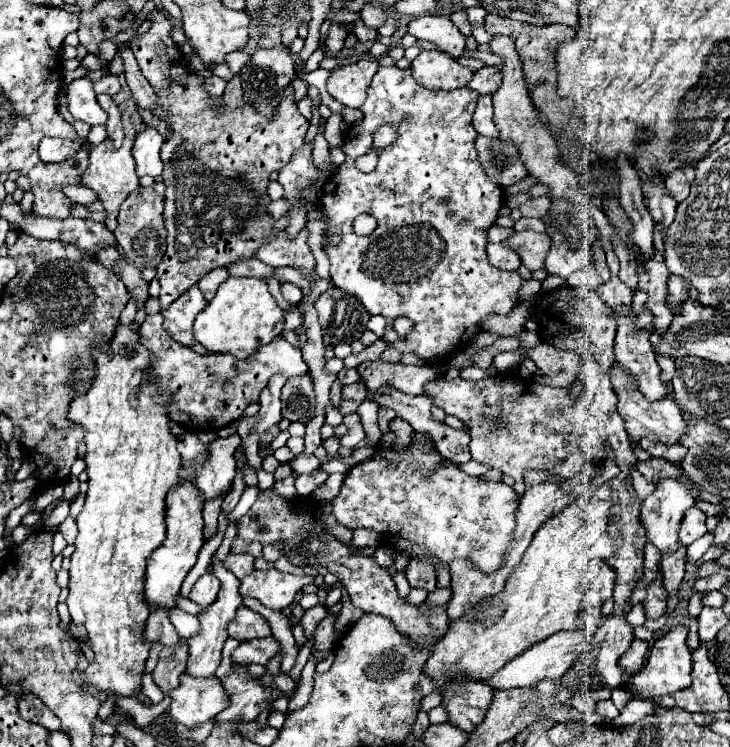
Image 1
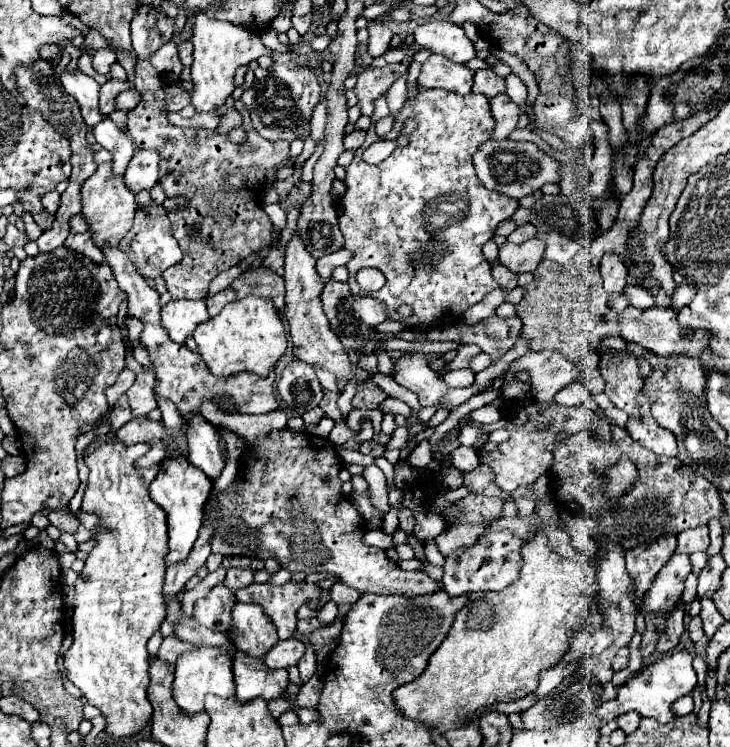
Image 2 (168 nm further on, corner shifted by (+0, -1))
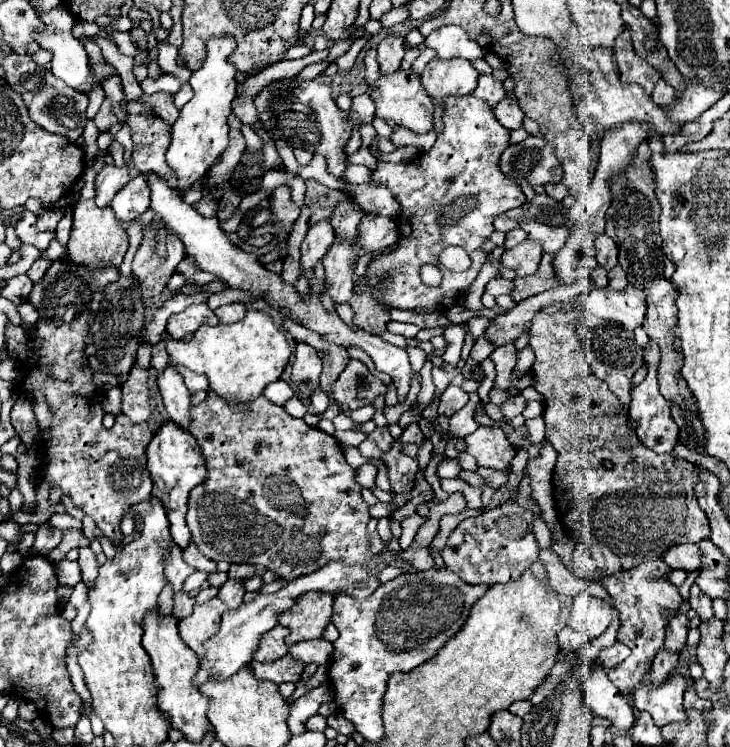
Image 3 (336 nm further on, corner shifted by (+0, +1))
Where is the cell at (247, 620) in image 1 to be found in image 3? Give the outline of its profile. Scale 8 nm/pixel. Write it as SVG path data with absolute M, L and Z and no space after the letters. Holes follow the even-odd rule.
M276 625L272 631L268 631L262 637L262 643L258 645L258 649L254 653L254 661L268 663L268 661L276 661L276 659L284 657L288 653L288 647L284 643L286 637L288 637L288 629L284 625Z

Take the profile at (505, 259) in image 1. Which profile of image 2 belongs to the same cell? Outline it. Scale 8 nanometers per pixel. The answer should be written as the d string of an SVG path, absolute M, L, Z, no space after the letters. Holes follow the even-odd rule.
M494 263L492 265L492 277L500 283L500 287L504 287L504 289L514 289L518 283L518 273L514 273L514 271L508 271L502 263Z

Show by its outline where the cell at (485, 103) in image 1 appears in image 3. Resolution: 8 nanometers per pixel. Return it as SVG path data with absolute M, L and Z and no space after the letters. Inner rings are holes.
M504 99L500 101L494 109L492 109L494 117L500 121L500 125L504 125L508 131L514 131L514 129L520 129L522 123L524 123L524 113L522 109L518 107L518 101L516 99Z

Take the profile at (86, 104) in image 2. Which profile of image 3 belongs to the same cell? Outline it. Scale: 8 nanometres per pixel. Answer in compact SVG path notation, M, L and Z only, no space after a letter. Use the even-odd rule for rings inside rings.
M64 5L54 7L54 9L50 9L50 11L36 9L36 13L38 13L40 21L44 23L44 29L36 29L34 41L36 41L42 49L46 49L46 51L52 53L52 73L54 73L54 77L62 79L62 81L64 81L66 85L70 85L72 89L78 89L78 87L86 81L86 77L88 77L88 73L90 73L90 67L88 67L88 55L86 55L86 51L84 51L80 39L72 35L72 29L74 29L74 23L76 23L74 15L72 15L70 11L66 11Z

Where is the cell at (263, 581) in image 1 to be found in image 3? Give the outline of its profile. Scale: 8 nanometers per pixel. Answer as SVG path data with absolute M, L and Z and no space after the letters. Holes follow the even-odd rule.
M306 593L298 599L298 603L284 611L278 619L284 627L290 629L286 637L286 645L296 645L306 639L322 637L322 631L330 623L334 597L328 593Z

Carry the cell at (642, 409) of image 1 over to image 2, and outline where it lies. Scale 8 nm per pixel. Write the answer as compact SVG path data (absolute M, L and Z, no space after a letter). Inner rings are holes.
M606 337L600 343L600 373L606 381L608 399L628 413L628 417L638 417L636 397L642 391L640 365L632 353L626 351L626 341L622 337Z

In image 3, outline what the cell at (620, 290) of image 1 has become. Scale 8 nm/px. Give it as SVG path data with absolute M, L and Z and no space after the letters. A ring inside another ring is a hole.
M606 233L596 237L596 259L598 259L598 265L604 267L606 271L616 267L616 263L618 263L616 243Z

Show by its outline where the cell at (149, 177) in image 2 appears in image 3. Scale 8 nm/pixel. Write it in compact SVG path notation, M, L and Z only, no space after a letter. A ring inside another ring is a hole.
M146 173L130 179L130 183L114 197L112 209L118 221L134 221L150 207L150 189L146 183Z

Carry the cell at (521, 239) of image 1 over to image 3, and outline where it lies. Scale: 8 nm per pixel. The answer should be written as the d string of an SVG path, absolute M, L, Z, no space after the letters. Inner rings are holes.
M524 241L512 249L506 249L500 257L500 263L508 269L514 269L518 277L528 277L536 273L542 259L542 247L536 241Z

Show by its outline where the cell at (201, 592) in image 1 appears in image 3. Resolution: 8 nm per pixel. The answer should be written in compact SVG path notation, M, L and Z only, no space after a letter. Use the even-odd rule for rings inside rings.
M216 597L204 605L196 605L194 613L178 623L182 641L200 657L204 653L204 641L208 637L216 635L216 629L220 629L222 613L226 611L226 605Z

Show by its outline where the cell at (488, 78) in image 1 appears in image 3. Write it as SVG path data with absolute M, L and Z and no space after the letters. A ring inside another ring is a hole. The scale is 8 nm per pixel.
M482 75L482 77L478 79L478 87L476 87L476 91L474 91L474 97L484 99L486 105L494 107L494 105L498 105L498 103L506 97L506 91L504 91L504 87L502 87L502 81L494 79L492 75Z

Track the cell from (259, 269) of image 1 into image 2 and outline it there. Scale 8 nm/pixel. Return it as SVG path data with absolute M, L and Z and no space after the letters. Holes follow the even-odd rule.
M237 265L219 273L211 281L207 297L211 297L229 287L232 281L239 277L241 273L242 271Z

